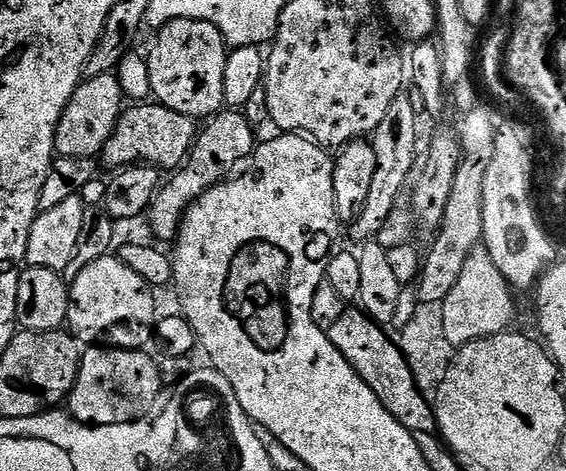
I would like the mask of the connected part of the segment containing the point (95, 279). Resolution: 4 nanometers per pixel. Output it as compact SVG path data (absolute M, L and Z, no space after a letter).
M117 257L92 261L69 284L68 330L79 344L142 349L156 335L156 305L152 287Z

